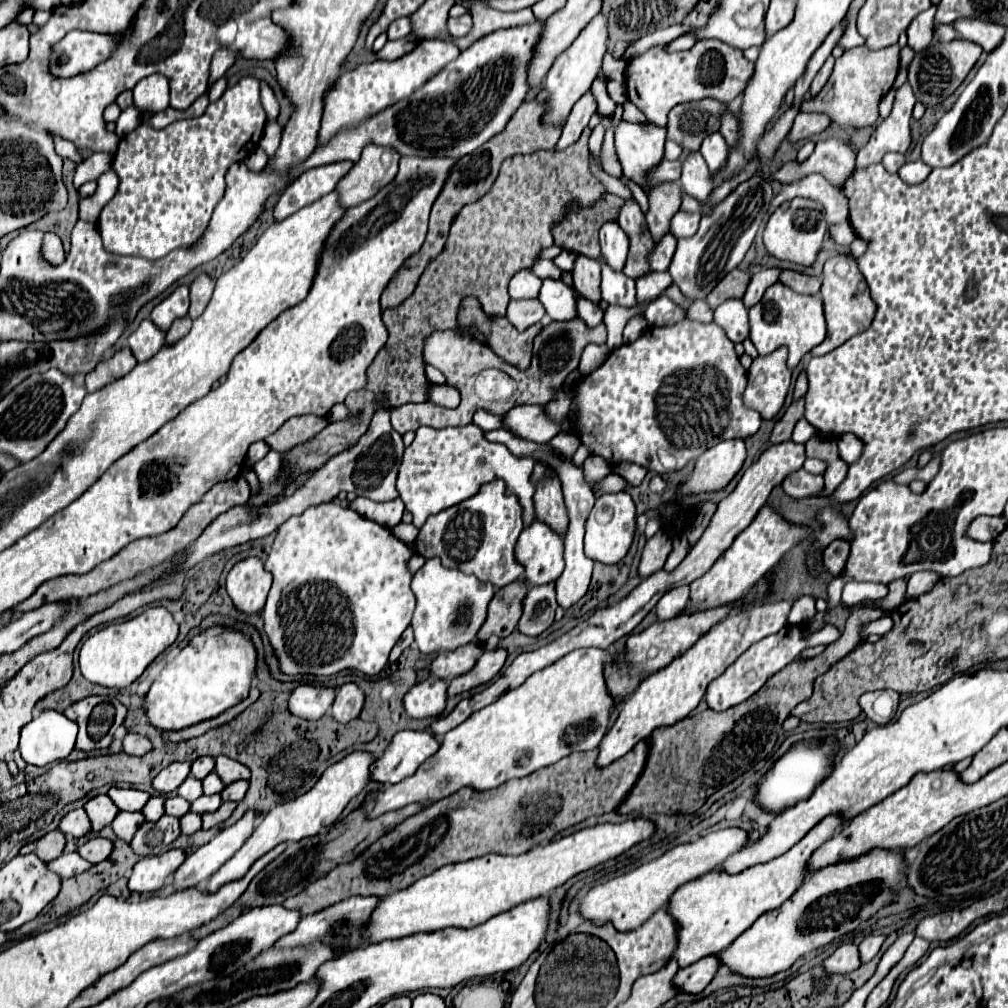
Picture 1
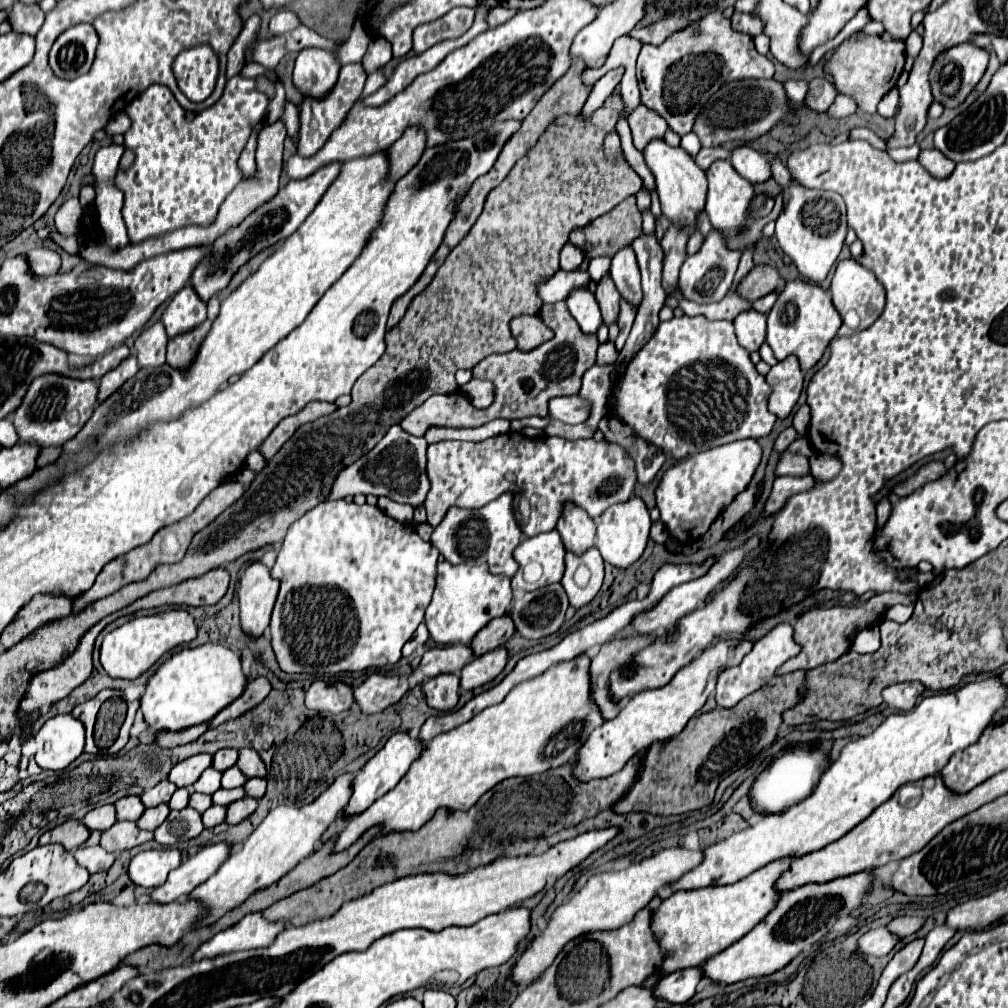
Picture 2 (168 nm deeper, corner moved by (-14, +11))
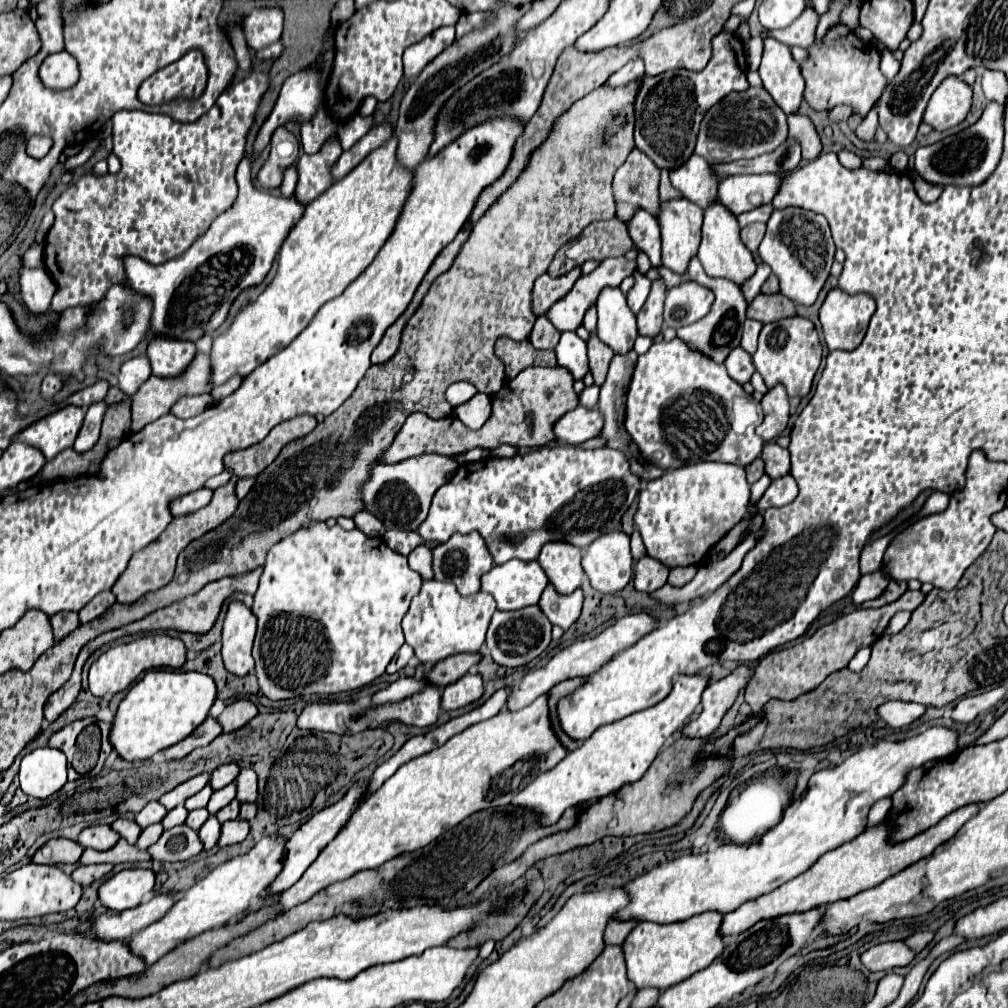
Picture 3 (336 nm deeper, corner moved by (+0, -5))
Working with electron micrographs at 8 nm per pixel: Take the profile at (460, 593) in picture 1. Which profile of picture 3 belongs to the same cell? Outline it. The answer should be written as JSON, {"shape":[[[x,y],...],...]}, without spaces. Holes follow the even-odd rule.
{"shape":[[[425,580],[421,592],[413,598],[409,612],[403,618],[405,642],[415,650],[415,656],[423,664],[437,664],[439,660],[459,652],[479,652],[495,610],[495,600],[487,592],[477,592],[465,598],[459,596],[455,584]]]}

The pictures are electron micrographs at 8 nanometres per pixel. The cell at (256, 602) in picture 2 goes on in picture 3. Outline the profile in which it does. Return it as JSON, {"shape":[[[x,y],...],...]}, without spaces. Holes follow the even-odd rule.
{"shape":[[[239,600],[229,602],[223,622],[223,662],[231,674],[245,676],[253,668],[251,646],[255,638],[257,618],[253,610]]]}

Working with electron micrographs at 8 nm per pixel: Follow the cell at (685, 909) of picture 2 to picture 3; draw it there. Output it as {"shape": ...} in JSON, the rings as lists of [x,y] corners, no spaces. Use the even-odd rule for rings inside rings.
{"shape":[[[703,912],[701,916],[693,916],[689,920],[683,920],[681,924],[651,924],[651,922],[639,922],[629,936],[625,938],[625,960],[627,960],[627,976],[637,988],[657,988],[665,990],[671,988],[683,980],[687,980],[691,974],[703,970],[709,966],[721,950],[725,950],[725,936],[721,936],[721,912]]]}

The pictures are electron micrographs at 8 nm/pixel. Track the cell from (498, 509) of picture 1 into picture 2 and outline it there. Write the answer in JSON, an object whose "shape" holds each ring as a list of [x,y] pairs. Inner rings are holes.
{"shape":[[[503,494],[499,500],[493,500],[481,510],[451,508],[443,522],[435,528],[431,544],[441,552],[441,556],[451,564],[487,564],[491,574],[501,574],[511,578],[515,574],[515,560],[511,552],[519,546],[523,532],[513,516],[513,494]]]}

